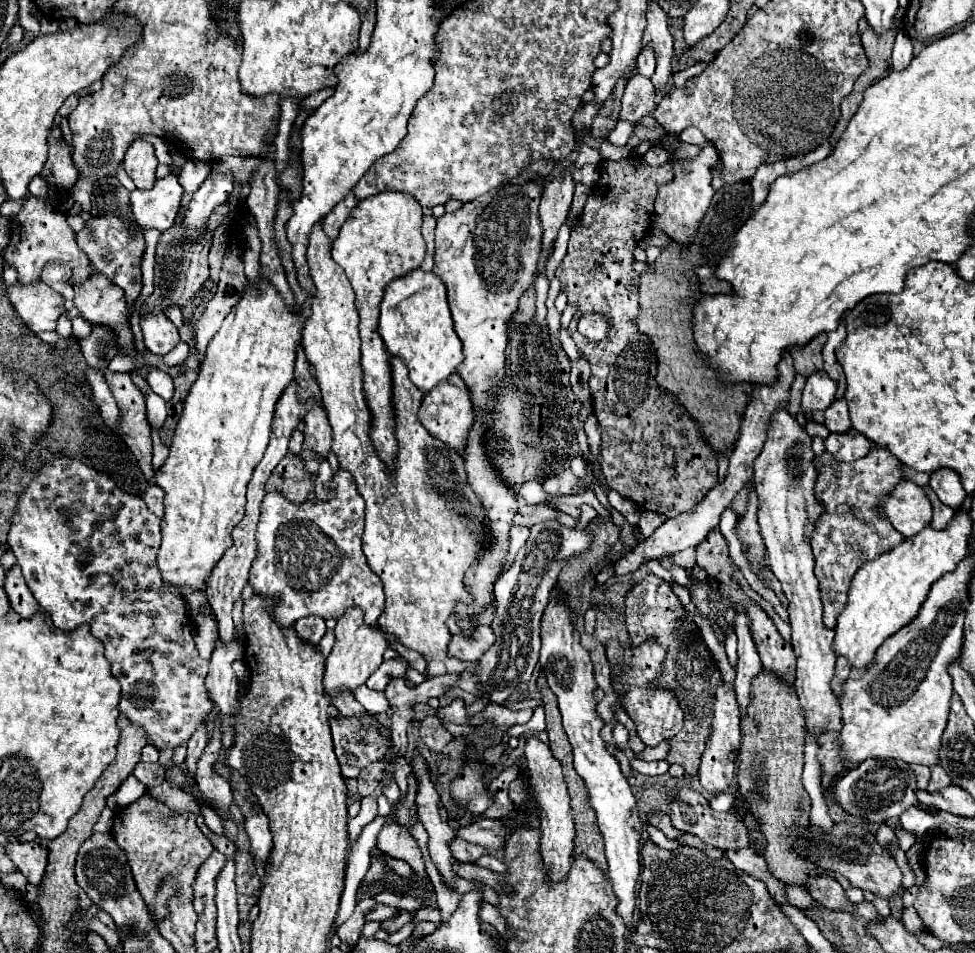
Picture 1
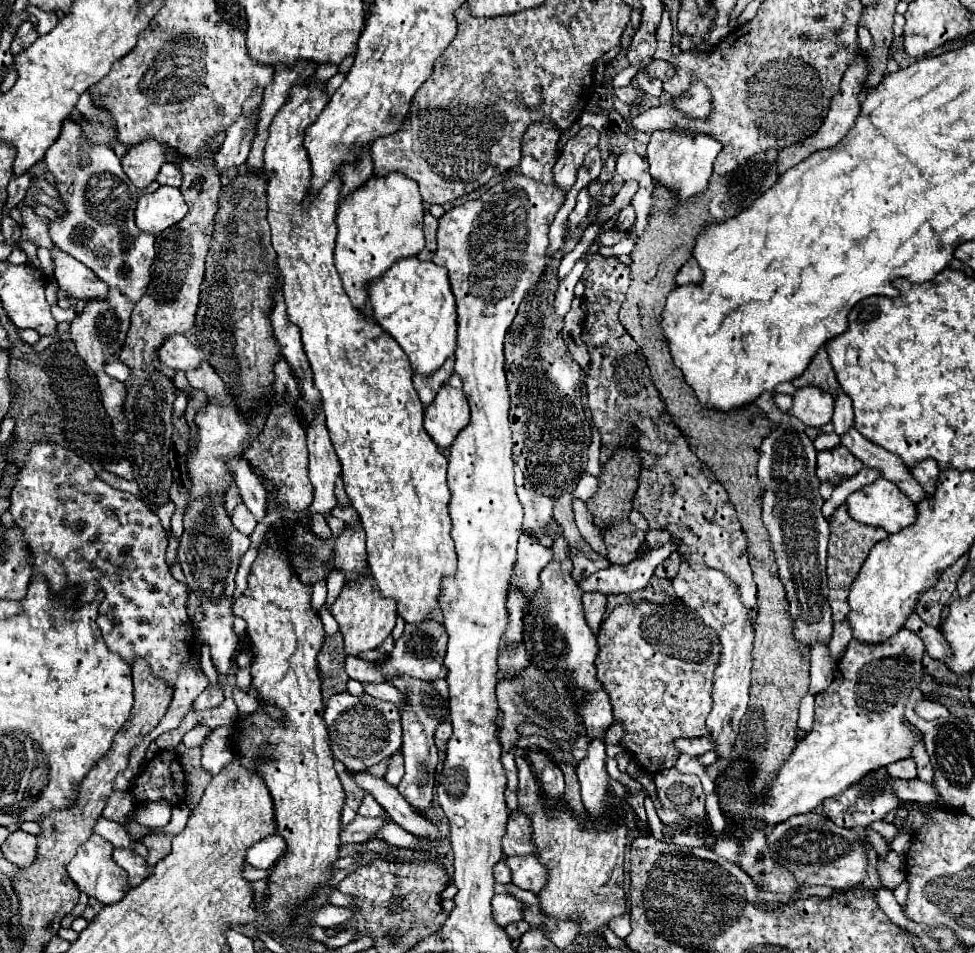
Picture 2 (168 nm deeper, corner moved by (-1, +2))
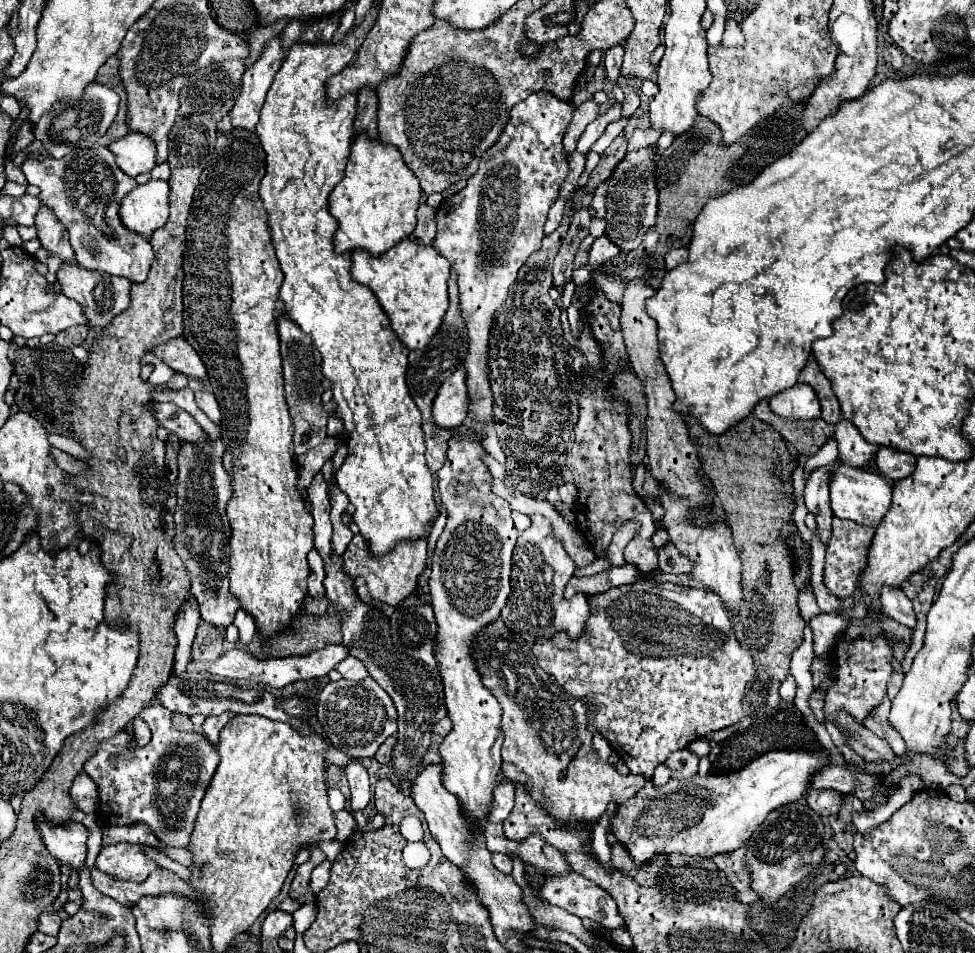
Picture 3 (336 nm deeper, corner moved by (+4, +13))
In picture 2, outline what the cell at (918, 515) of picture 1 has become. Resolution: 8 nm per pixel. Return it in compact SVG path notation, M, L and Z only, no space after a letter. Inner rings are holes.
M877 479L851 493L847 507L855 521L883 527L887 533L897 533L917 519L917 505L887 479Z

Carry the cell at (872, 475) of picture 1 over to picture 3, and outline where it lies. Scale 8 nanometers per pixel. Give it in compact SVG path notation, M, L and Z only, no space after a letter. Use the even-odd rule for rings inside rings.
M834 518L832 538L830 538L830 544L826 550L826 566L824 566L824 584L830 590L830 594L834 594L838 598L848 598L854 592L860 572L864 572L864 568L866 568L866 558L868 558L868 548L870 548L872 536L874 536L874 528L858 526L850 520Z

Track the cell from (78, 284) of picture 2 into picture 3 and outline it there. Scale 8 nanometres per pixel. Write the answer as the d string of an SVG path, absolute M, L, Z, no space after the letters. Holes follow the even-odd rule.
M40 204L34 220L36 220L40 244L48 252L60 256L60 260L64 260L64 262L74 260L74 252L70 248L70 238L66 236L66 228L62 228L62 222L54 216L54 212L50 212L50 208Z

